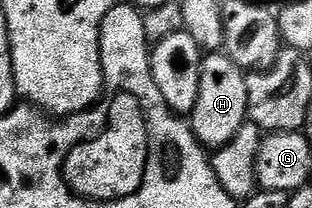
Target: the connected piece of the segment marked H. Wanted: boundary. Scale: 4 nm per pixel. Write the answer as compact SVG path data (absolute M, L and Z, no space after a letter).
M212 51L200 62L200 82L198 83L198 103L190 115L192 134L200 140L205 150L215 151L222 148L234 135L238 127L248 120L248 82L245 70L234 64L223 51Z

